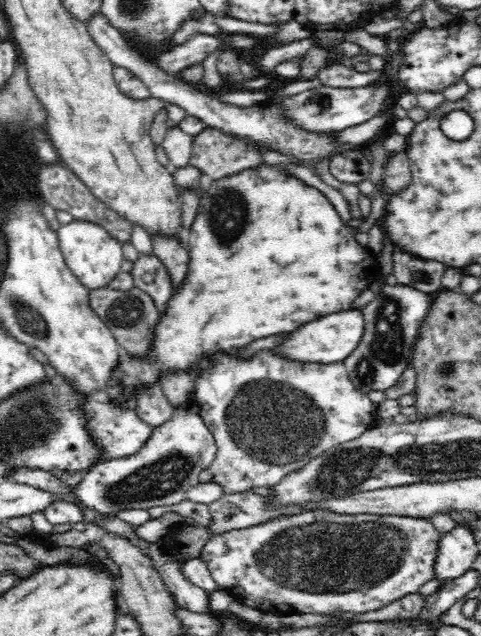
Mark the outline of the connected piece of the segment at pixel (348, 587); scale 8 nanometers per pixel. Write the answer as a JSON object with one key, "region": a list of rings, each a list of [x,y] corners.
{"region":[[[309,509],[301,513],[291,513],[273,517],[269,521],[263,521],[259,525],[251,525],[245,529],[229,530],[225,533],[214,534],[206,543],[200,558],[208,565],[213,579],[235,599],[248,606],[261,609],[263,613],[274,613],[282,616],[285,613],[319,613],[319,615],[335,615],[336,613],[363,613],[369,610],[378,610],[397,599],[410,593],[417,593],[421,585],[434,578],[433,565],[437,557],[438,542],[441,539],[439,530],[431,523],[431,520],[416,517],[403,517],[400,515],[371,515],[359,513],[357,515],[345,515],[335,513],[330,509]]]}

